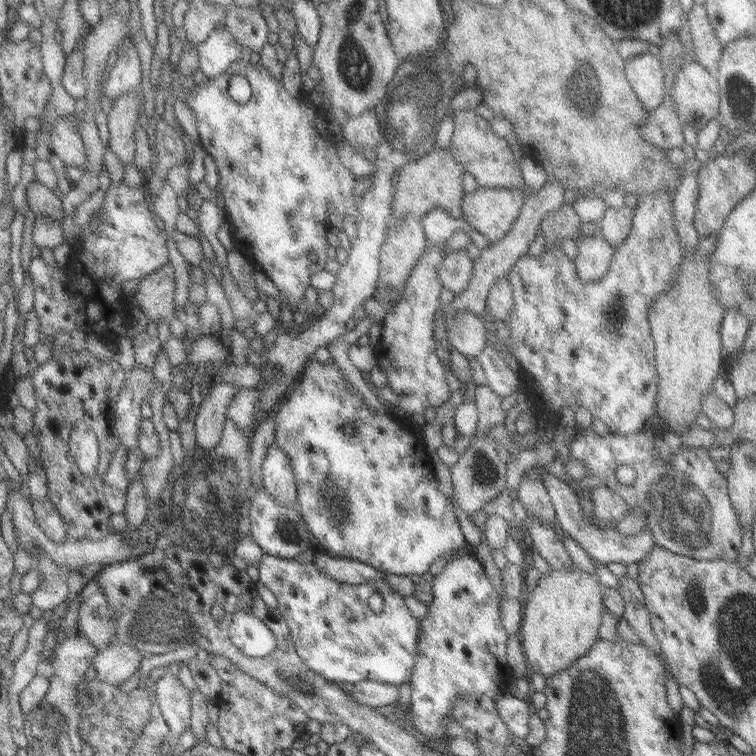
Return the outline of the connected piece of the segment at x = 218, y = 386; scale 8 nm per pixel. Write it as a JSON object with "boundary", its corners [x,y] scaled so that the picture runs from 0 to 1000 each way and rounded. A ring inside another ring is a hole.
{"boundary":[[[282,504],[275,512],[274,525],[266,529],[258,546],[257,581],[263,595],[279,595],[290,586],[291,571],[298,554],[299,537],[308,530],[315,511]]]}

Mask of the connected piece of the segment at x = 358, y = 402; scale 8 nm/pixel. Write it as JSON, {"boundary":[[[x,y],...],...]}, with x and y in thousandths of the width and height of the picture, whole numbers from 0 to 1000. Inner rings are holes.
{"boundary":[[[414,475],[406,479],[401,487],[401,495],[398,495],[398,503],[390,508],[390,513],[380,521],[374,532],[369,533],[362,541],[362,567],[360,573],[361,586],[374,597],[374,602],[380,604],[380,610],[385,615],[392,643],[393,676],[397,680],[398,688],[405,696],[406,704],[433,730],[448,733],[448,735],[456,737],[458,739],[472,739],[472,743],[479,743],[485,749],[491,749],[491,751],[496,751],[496,754],[512,759],[538,763],[544,762],[544,759],[552,759],[552,762],[562,759],[567,754],[567,746],[573,741],[581,738],[581,735],[590,730],[595,731],[597,728],[606,728],[616,721],[602,681],[599,681],[599,671],[597,669],[595,660],[582,652],[581,647],[578,647],[578,639],[573,638],[574,626],[571,611],[558,585],[557,570],[542,570],[532,561],[525,561],[522,557],[512,554],[512,552],[499,549],[499,546],[491,544],[475,519],[459,505],[451,496],[448,487],[440,479],[421,480]],[[456,562],[467,562],[468,575],[462,582],[456,579],[456,571],[454,571]],[[446,571],[448,571],[448,577],[454,577],[454,603],[464,603],[464,608],[443,606],[443,595],[440,598],[435,595],[435,593],[440,593],[440,587],[451,587],[446,579],[440,585],[440,577]]]}

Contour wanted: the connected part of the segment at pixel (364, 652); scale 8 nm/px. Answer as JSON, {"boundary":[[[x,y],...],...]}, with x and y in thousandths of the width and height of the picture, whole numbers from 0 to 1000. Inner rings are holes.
{"boundary":[[[354,733],[343,739],[339,751],[341,769],[364,788],[365,804],[380,827],[390,865],[411,889],[443,905],[491,899],[526,909],[533,902],[541,902],[553,862],[550,854],[556,825],[536,803],[533,791],[517,780],[508,767],[495,765],[480,772],[454,772],[423,755],[417,745],[397,746],[390,738],[369,738]],[[493,784],[501,786],[507,795],[500,812],[493,811],[485,798],[485,791]]]}

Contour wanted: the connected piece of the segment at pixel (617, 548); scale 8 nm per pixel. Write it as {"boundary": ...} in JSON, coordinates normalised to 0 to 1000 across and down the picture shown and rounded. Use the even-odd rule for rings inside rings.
{"boundary":[[[721,626],[716,636],[728,659],[734,688],[742,697],[743,704],[757,712],[758,717],[763,717],[776,730],[780,739],[788,741],[792,746],[802,747],[804,743],[813,743],[813,746],[828,749],[848,741],[865,724],[866,716],[858,702],[848,701],[837,709],[824,709],[806,693],[796,701],[787,696],[784,690],[782,693],[783,687],[771,685],[762,653],[750,638],[725,626]]]}

